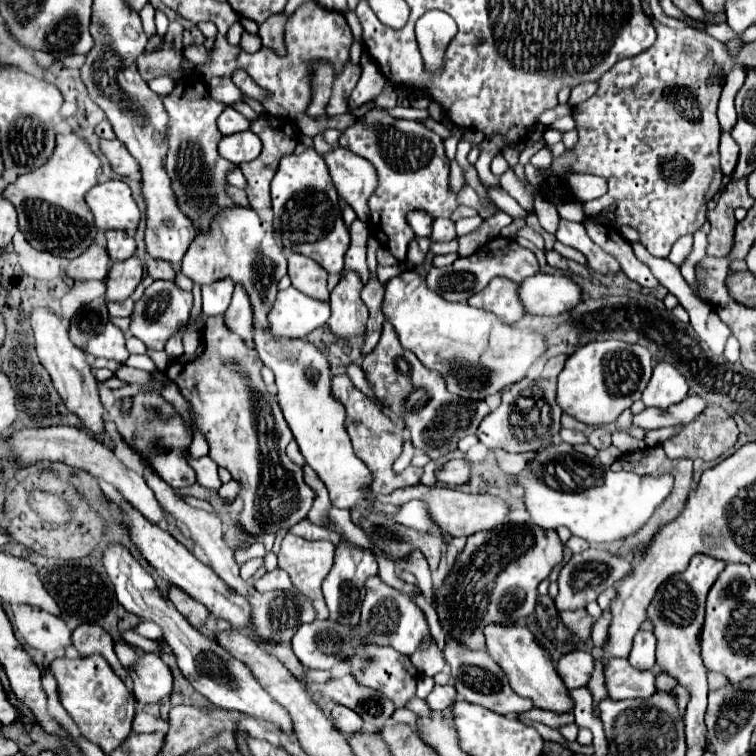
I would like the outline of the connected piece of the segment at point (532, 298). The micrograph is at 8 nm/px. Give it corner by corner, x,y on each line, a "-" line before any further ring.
536,273
520,283
520,299
526,313
556,317
580,303
580,287
564,275

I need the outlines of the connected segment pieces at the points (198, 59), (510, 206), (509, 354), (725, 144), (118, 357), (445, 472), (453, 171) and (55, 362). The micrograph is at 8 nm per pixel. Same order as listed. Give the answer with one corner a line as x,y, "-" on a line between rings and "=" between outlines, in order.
192,45
192,47
186,47
184,49
184,55
188,61
192,61
194,65
202,65
204,59
208,59
208,51
204,47
198,47
198,45
=
490,189
490,197
496,203
496,207
502,209
504,213
508,213
512,219
526,219
528,217
526,209
522,209
504,189
=
406,269
404,273
388,279
384,289
382,313
386,321
392,323
402,347
410,349
428,369
438,373
444,371
444,379
448,379
446,387
452,387
452,393
460,397
468,395
468,391
456,383
456,375
452,375
460,363
484,367
484,371
488,371
488,387
484,387
484,391
494,395
524,379
530,365
534,365
544,353
546,345
540,333
510,327
496,315
470,307
468,303
448,303
446,299
440,299
440,295
430,291
426,279
414,269
=
722,133
722,141
720,141
720,157
722,157
722,173
726,177
732,175
736,163
738,163
738,143
732,139
730,133
=
108,323
104,333
100,333
98,337
94,337
88,347
86,347
86,353
94,355
94,357
106,357
106,359
114,359
118,363
124,363
128,359
128,349
126,349
126,337
124,333
=
452,459
436,471
436,479
444,485
460,485
470,477
470,465
464,459
=
452,161
450,163
450,187
452,187
452,191
460,191
460,187
464,185
464,177
462,177
462,169
458,167
458,163
456,161
=
34,309
32,311
32,329
36,337
36,351
40,357
40,363
46,367
46,371
52,377
52,383
62,397
64,405
68,411
72,411
82,425
92,431
92,433
102,433
104,431
104,407
98,397
98,383
92,375
90,365
86,363
86,355
82,349
78,349
70,337
68,331
64,329
60,317
56,317
48,309

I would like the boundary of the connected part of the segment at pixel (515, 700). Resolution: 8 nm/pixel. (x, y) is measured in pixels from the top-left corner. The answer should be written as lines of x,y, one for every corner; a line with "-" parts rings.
446,639
444,659
450,665
450,673
452,673
452,679
454,679
454,685
458,689
460,699
464,699
468,703
482,705
482,707
486,707
494,713
500,713
500,715
522,713
522,711
532,709
532,701
518,697
510,689
510,683
508,683
504,671
498,667
496,661
492,661
492,657
486,651
470,651
466,647
460,647
460,643
456,643
454,639

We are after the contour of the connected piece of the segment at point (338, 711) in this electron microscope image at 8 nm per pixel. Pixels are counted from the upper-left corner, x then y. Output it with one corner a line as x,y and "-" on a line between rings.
334,705
332,707
332,715
336,719
336,725
340,731
344,731
346,735
358,731
362,727
362,719
360,715
356,715
356,711
344,707
344,705

